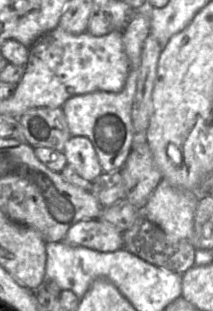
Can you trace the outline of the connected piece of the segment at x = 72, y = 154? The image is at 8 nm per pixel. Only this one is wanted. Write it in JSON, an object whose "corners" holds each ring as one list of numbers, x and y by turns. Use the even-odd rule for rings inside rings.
{"corners":[[72,136,65,143,62,152,67,165,71,165,82,178,93,182,103,173,94,146,87,137]]}

